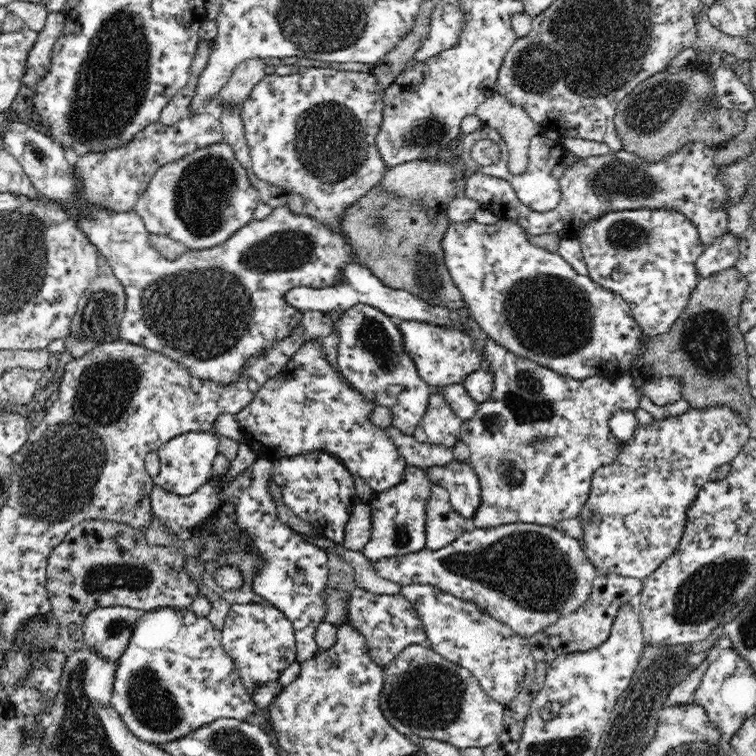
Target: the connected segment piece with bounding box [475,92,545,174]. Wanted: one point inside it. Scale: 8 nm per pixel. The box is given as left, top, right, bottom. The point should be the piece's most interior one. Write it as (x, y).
(516, 126)

